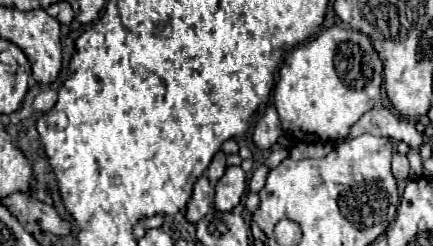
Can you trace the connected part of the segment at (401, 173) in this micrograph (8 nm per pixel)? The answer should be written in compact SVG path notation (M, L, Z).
M394 155L394 159L392 159L392 173L394 173L394 177L396 179L406 179L408 177L408 171L410 171L410 167L408 167L408 159L406 159L406 155Z

